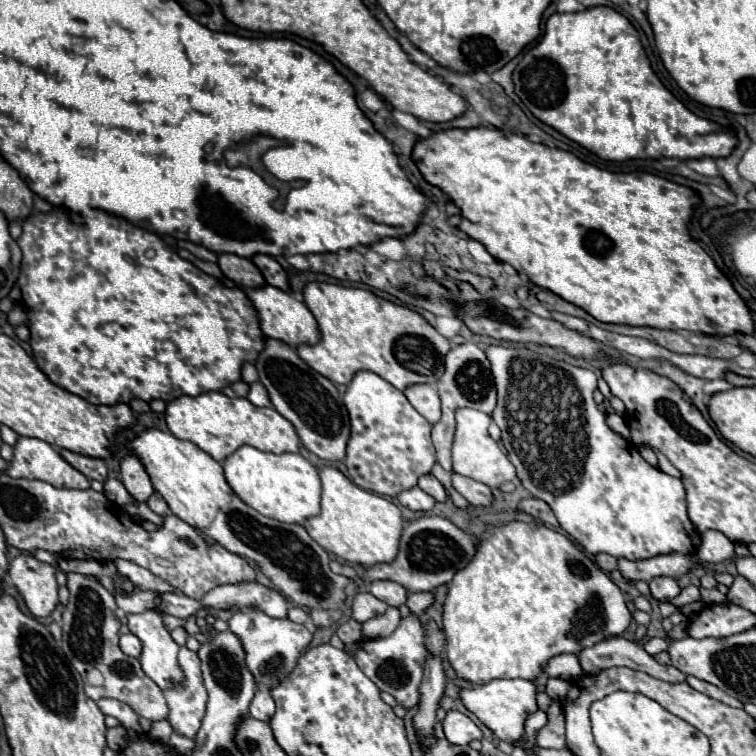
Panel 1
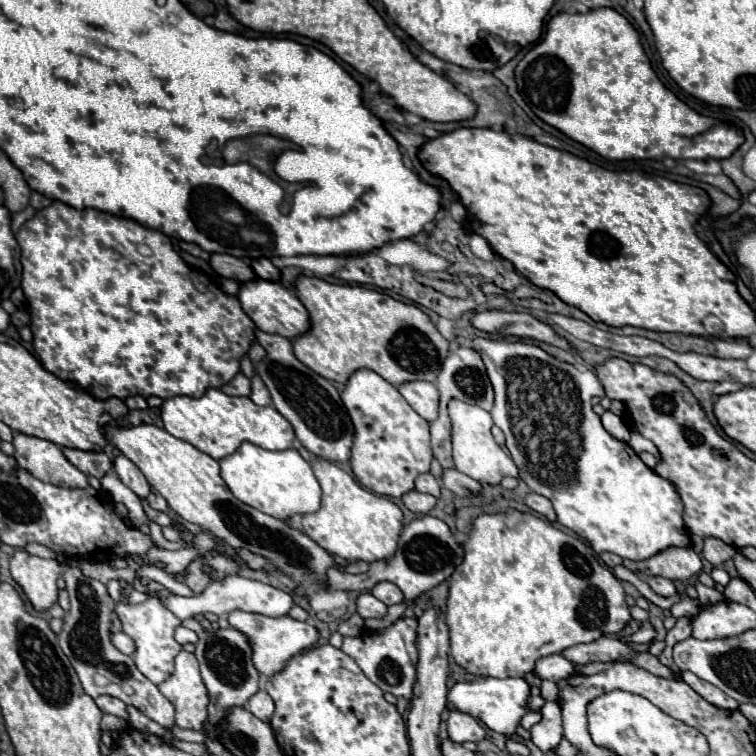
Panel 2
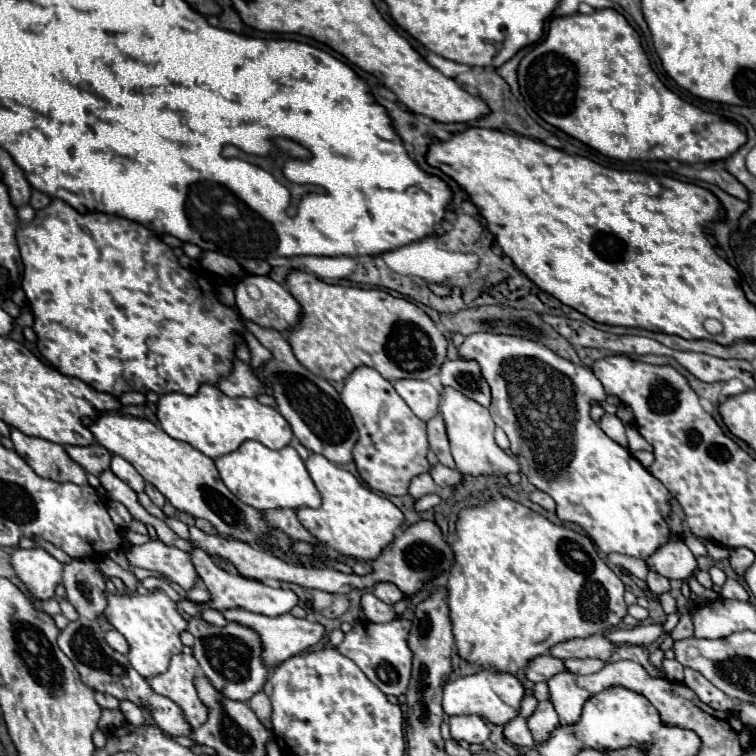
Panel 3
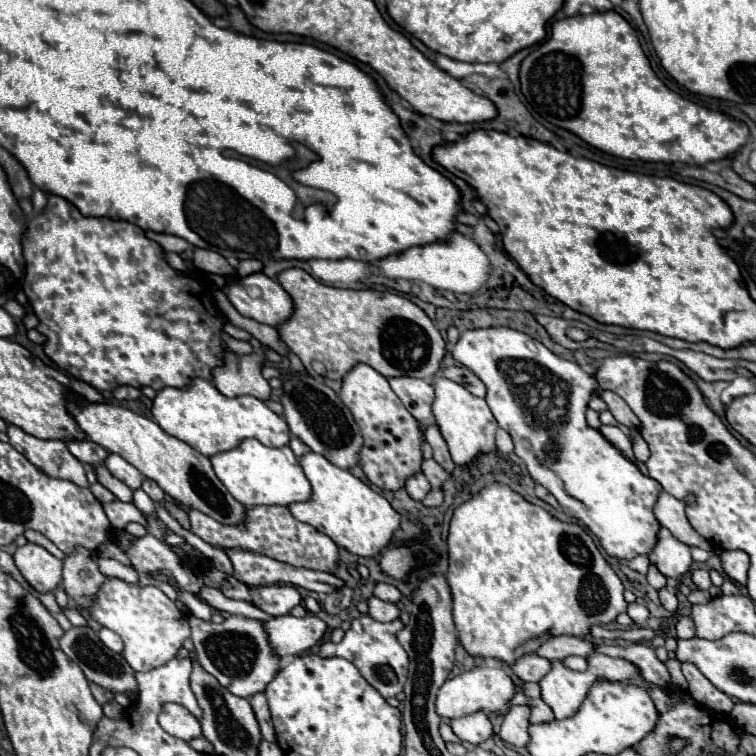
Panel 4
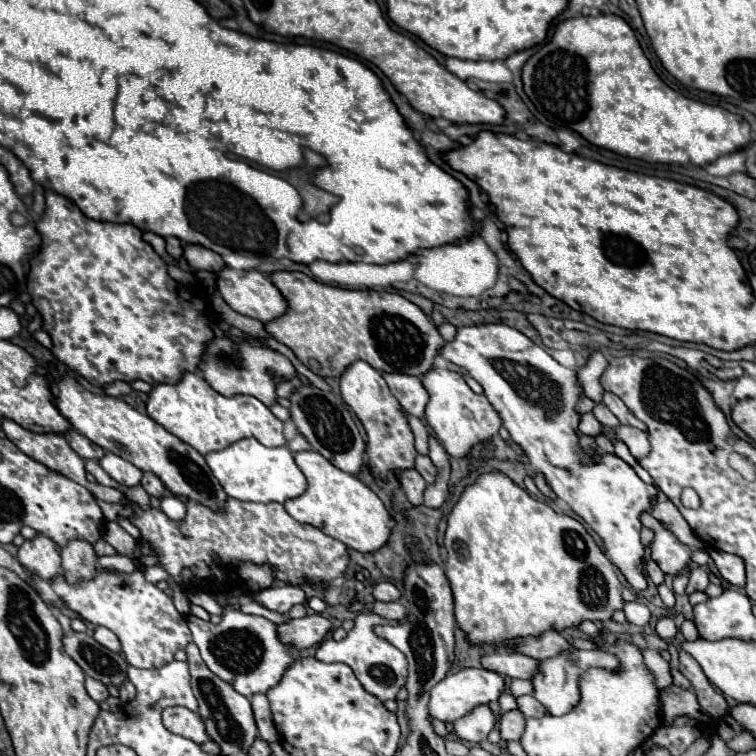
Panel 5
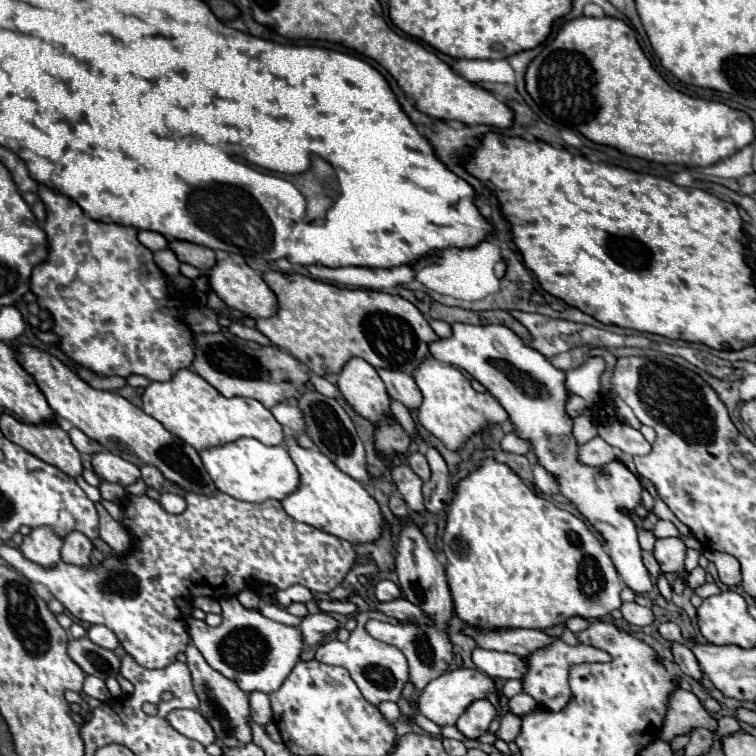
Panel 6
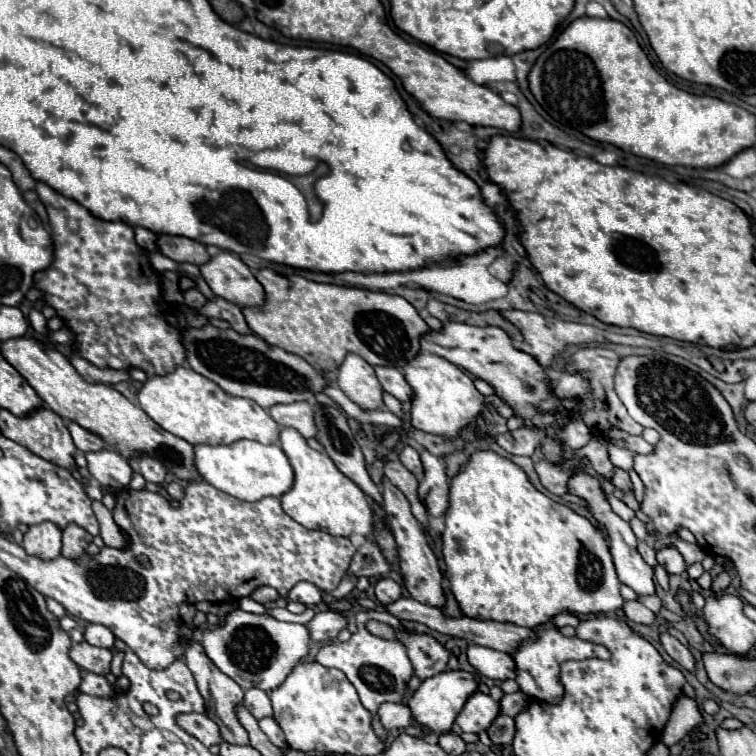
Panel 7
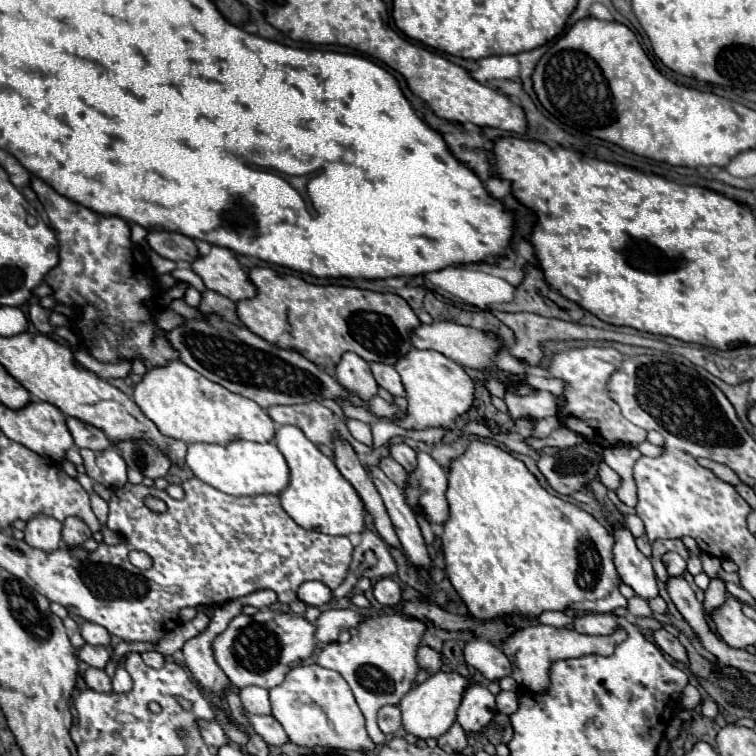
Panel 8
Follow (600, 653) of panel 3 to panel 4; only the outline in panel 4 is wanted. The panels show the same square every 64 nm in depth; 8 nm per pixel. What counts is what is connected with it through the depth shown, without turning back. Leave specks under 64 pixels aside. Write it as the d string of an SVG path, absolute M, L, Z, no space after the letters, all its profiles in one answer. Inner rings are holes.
M550 636L534 654L548 658L548 660L564 660L570 654L586 656L588 652L594 652L592 642L586 642L574 636Z

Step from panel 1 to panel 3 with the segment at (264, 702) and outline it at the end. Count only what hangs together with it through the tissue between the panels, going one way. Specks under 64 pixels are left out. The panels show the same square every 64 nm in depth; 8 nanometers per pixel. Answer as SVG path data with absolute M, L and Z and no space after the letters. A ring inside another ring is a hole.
M264 692L254 694L254 696L248 700L248 706L254 710L254 714L258 716L258 720L260 720L260 722L264 722L264 724L268 724L268 722L270 722L272 706L270 706L268 696L264 696Z

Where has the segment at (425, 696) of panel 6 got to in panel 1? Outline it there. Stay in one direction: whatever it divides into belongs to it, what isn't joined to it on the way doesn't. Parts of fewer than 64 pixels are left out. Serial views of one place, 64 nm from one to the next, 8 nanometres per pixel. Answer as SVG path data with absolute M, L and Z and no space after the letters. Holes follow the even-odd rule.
M490 680L474 688L458 690L458 698L468 712L472 712L480 722L484 722L500 740L514 742L524 734L524 720L528 714L536 712L536 686L530 680Z

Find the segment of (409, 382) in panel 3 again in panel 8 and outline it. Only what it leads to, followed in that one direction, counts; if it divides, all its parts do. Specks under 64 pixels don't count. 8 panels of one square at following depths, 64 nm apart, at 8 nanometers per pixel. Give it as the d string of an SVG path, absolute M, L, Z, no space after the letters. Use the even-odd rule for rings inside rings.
M372 362L370 370L372 370L378 386L386 388L392 396L404 396L404 386L400 384L400 376L392 366L382 364L382 362Z

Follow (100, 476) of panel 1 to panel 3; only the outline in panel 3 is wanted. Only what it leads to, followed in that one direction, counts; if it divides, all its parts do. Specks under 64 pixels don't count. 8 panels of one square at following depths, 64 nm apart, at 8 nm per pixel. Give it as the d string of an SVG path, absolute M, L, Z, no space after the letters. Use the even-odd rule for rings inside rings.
M100 444L90 446L68 446L68 454L72 460L76 460L86 472L98 476L100 472L108 470L110 464L110 452Z

